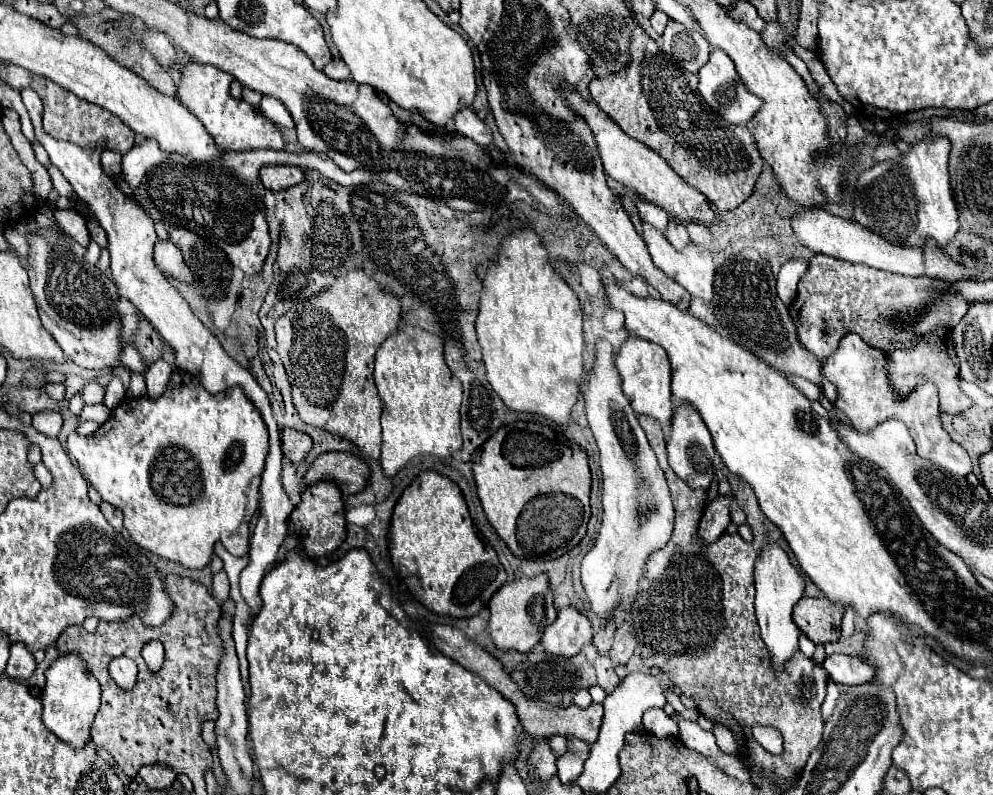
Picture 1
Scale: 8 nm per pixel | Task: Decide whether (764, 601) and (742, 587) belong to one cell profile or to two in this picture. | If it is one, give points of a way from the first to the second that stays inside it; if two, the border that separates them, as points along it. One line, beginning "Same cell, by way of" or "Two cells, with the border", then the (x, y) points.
Two cells, with the border (759, 552), (754, 569), (756, 590), (754, 609), (760, 626), (760, 637), (767, 647), (768, 656)

